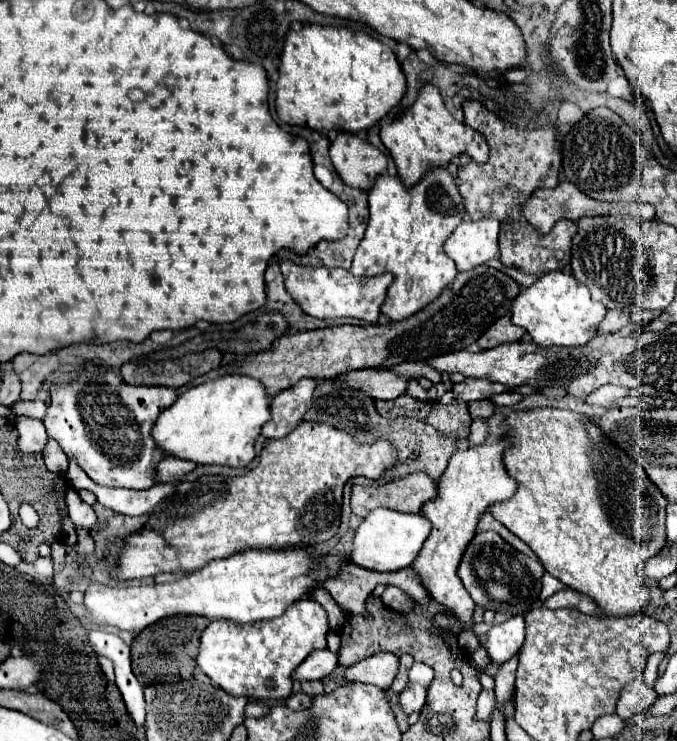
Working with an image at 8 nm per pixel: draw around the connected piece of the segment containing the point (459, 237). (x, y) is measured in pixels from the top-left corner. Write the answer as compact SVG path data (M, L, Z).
M482 218L482 220L462 220L460 226L452 232L452 236L446 240L444 250L446 254L456 262L458 270L472 270L476 266L486 264L492 258L498 258L498 230L500 230L500 222L496 222L494 218Z

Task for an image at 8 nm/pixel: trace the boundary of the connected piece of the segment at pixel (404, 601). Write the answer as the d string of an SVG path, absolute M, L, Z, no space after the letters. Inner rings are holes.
M386 586L384 594L382 594L382 602L388 606L388 608L394 608L394 610L412 610L412 598L406 596L400 588L396 586Z

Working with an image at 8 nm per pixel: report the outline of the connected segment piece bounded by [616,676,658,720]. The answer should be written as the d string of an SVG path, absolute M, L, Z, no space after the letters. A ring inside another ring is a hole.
M638 676L628 686L622 688L620 698L616 702L616 712L620 718L630 720L634 714L644 712L656 698L658 698L656 692L644 682L644 676Z

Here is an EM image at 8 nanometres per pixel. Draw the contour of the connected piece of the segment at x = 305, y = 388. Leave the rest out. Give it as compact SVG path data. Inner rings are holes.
M304 378L292 388L276 394L270 404L272 418L262 426L262 436L282 438L288 432L292 432L300 424L302 416L306 414L308 402L312 402L314 388L316 388L316 382Z

